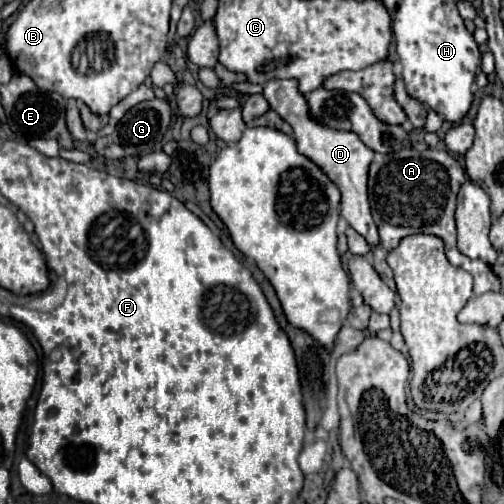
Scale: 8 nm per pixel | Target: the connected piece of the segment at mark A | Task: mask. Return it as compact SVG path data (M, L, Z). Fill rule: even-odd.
M402 149L402 151L394 151L388 155L376 155L376 159L370 165L370 179L368 179L368 195L370 195L370 203L372 203L372 217L374 223L378 227L378 235L380 235L380 243L384 249L394 249L400 239L414 235L414 233L430 233L430 235L438 235L444 239L446 249L448 249L448 261L456 267L466 269L472 277L474 277L474 295L482 295L486 291L500 291L500 283L498 277L492 273L492 267L486 265L484 261L472 261L466 255L462 255L456 249L456 219L454 219L454 211L456 211L456 195L460 185L466 181L466 173L464 167L448 153L448 151L440 151L440 149L426 149L426 151L416 151L416 149Z

